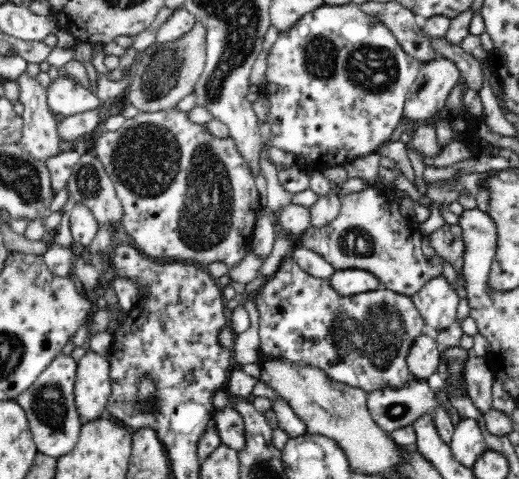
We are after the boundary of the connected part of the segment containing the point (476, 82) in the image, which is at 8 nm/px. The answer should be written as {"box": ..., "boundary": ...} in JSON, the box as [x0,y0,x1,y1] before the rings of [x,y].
{"box":[432,39,482,90],"boundary":[[[432,39],[433,47],[438,56],[442,56],[446,59],[450,59],[450,62],[456,65],[456,68],[460,71],[461,76],[467,82],[467,85],[474,90],[480,90],[482,88],[482,68],[480,67],[480,61],[467,54],[458,45],[450,45],[446,43],[446,39]]]}

